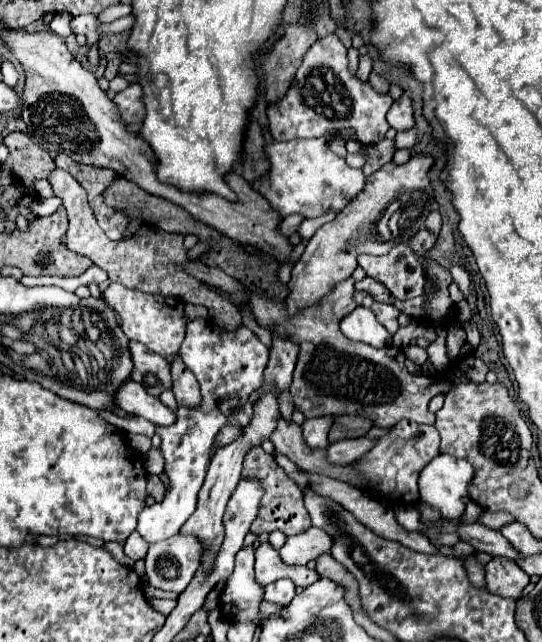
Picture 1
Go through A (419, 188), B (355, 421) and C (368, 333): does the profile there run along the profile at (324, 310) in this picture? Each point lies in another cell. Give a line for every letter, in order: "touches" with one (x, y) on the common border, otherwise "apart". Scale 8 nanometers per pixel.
A: touches (318, 301)
B: touches (359, 415)
C: touches (355, 340)

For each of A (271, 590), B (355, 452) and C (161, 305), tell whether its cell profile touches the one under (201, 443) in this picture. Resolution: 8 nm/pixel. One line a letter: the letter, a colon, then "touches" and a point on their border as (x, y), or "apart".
A: apart
B: apart
C: touches (184, 337)

